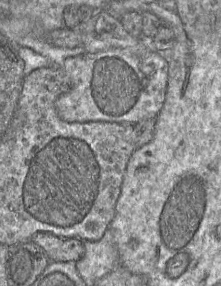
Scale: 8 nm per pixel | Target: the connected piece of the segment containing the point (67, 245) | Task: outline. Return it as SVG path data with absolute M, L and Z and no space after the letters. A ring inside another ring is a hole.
M37 232L30 239L50 261L78 261L84 254L83 241L78 238L60 237L50 232Z

